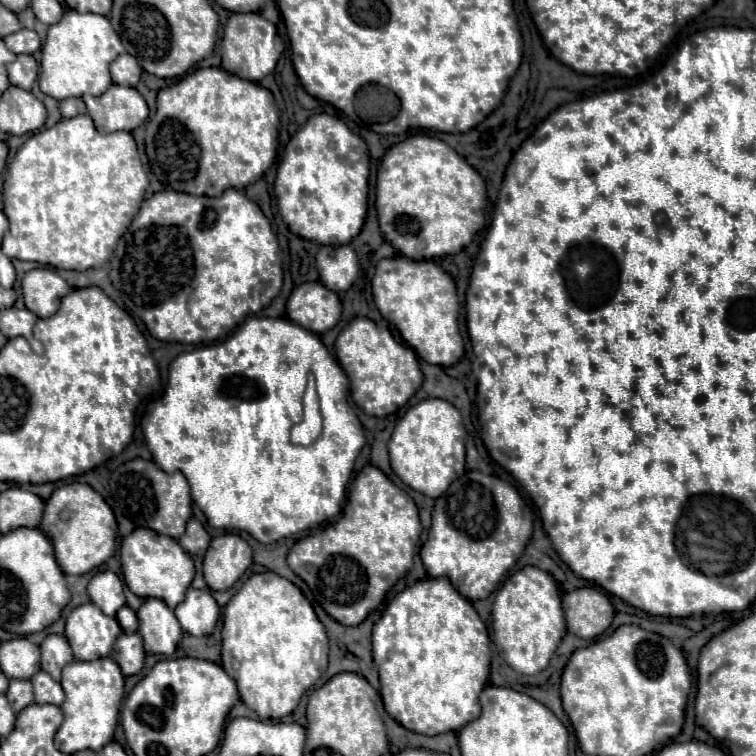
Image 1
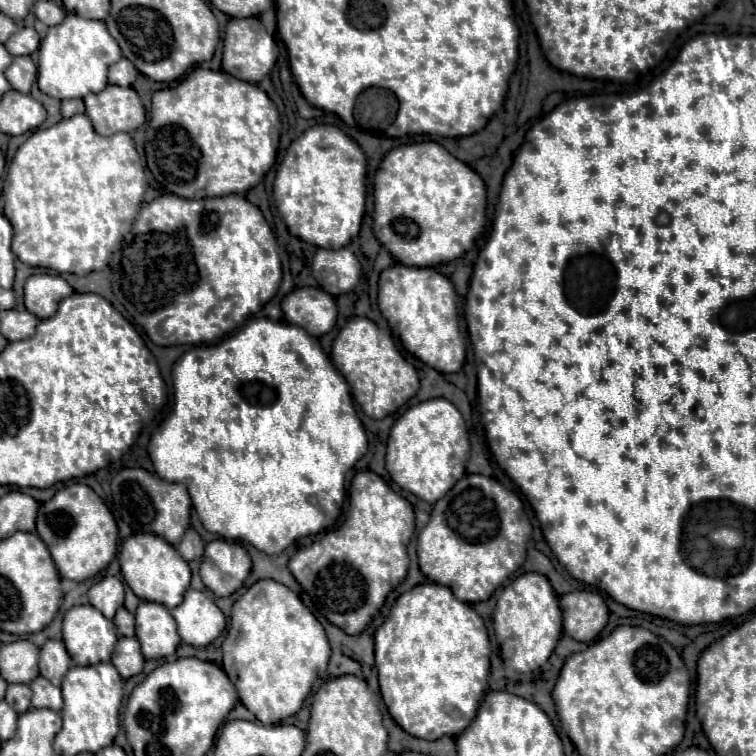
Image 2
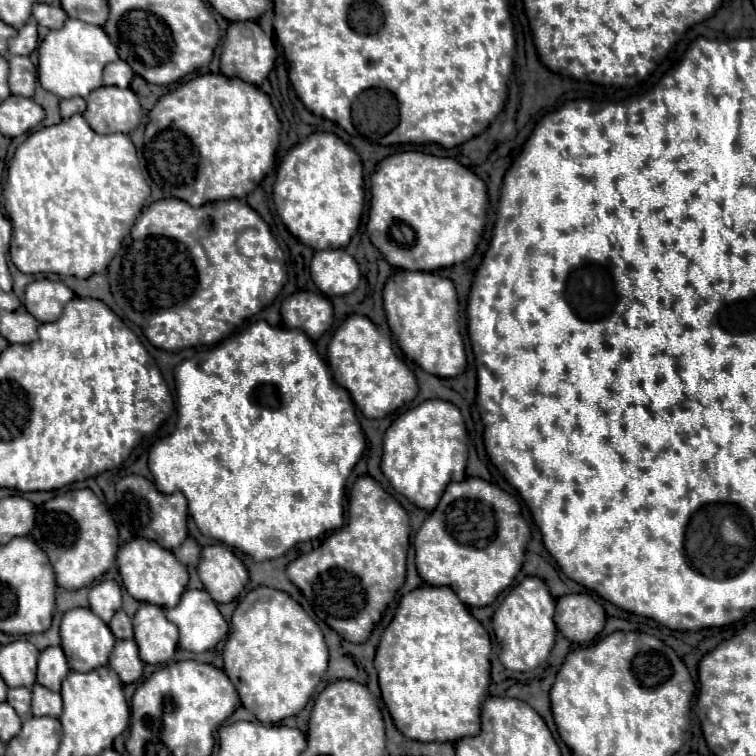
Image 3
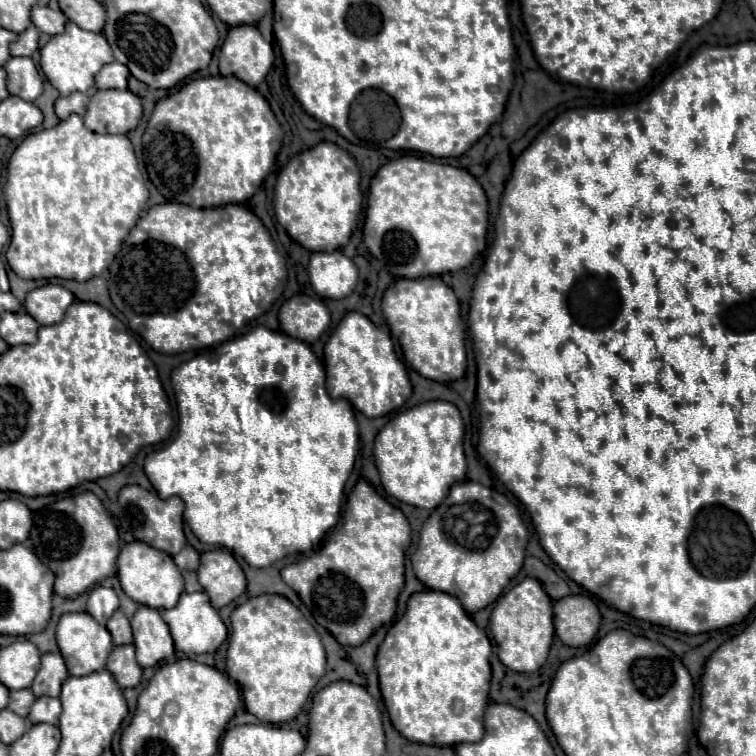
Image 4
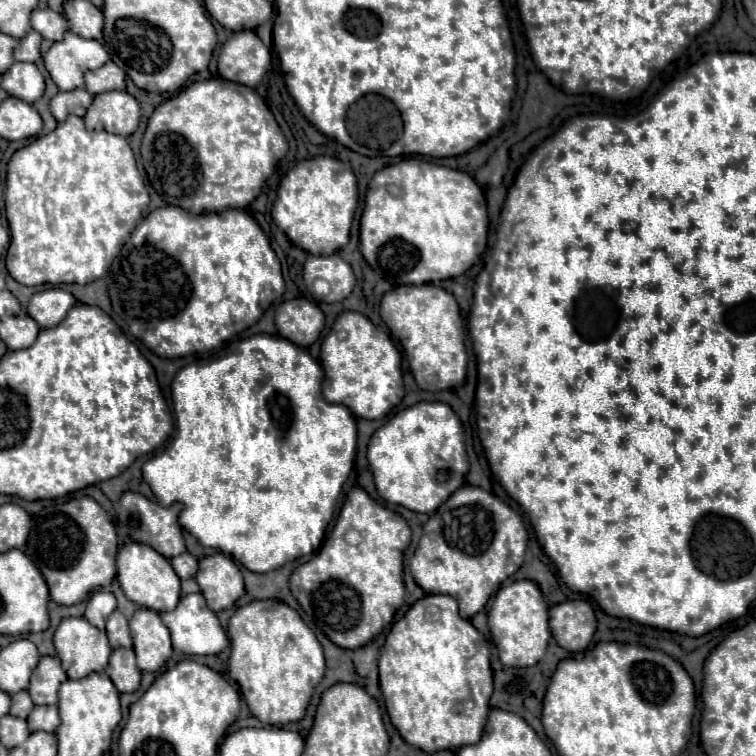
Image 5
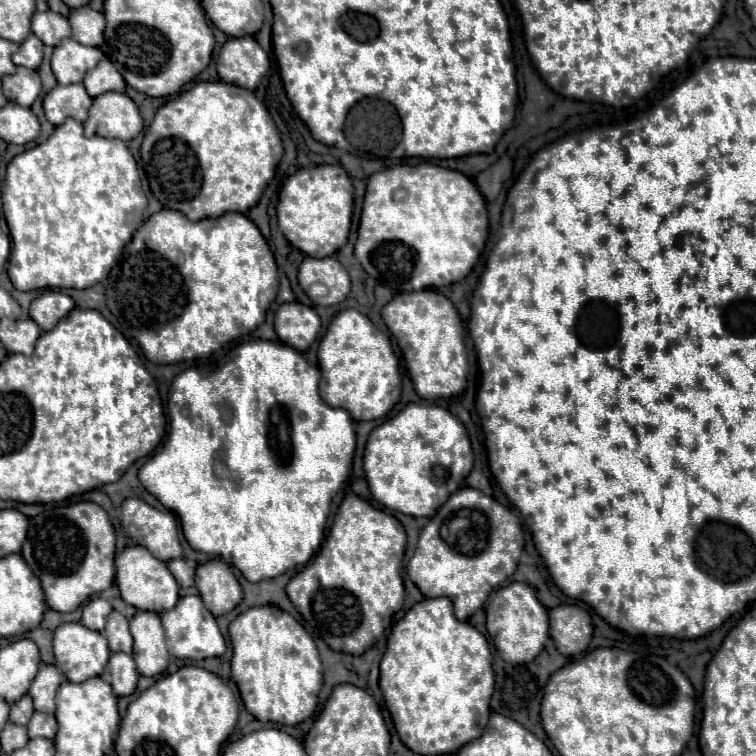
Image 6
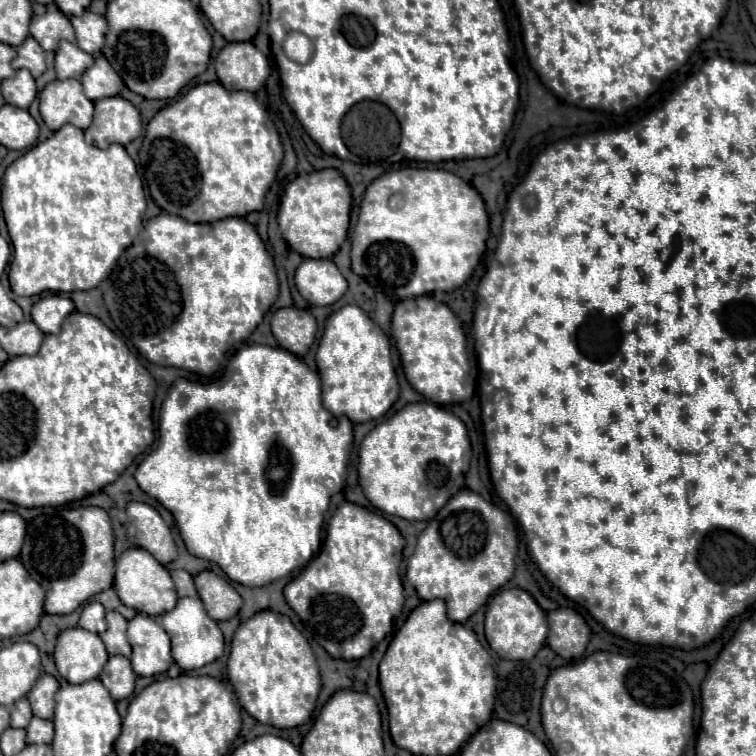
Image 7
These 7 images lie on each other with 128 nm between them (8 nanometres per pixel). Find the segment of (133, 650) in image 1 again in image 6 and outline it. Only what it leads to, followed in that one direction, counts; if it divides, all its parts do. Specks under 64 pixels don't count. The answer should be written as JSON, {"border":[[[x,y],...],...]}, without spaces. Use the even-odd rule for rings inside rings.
{"border":[[[116,652],[110,656],[106,674],[108,674],[108,682],[112,690],[116,692],[116,696],[130,696],[136,690],[136,684],[140,678],[134,658],[124,652]]]}

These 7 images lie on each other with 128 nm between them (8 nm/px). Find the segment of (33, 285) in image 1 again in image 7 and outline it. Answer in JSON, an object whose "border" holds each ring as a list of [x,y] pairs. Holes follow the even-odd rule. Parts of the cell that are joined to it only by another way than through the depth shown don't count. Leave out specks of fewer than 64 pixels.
{"border":[[[48,294],[32,306],[32,320],[44,334],[56,334],[62,328],[62,320],[74,310],[74,302],[68,296]]]}

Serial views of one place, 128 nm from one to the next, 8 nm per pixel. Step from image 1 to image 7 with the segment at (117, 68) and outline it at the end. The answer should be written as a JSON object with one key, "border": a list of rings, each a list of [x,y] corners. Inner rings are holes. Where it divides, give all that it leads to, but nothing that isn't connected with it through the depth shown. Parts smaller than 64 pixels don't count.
{"border":[[[98,56],[98,58],[94,60],[94,66],[88,68],[88,72],[84,72],[84,76],[82,76],[84,94],[86,94],[92,102],[96,102],[96,100],[100,100],[100,98],[116,96],[122,86],[124,86],[124,82],[122,82],[120,76],[112,70],[112,66],[108,64],[108,60],[104,60],[104,56]]]}

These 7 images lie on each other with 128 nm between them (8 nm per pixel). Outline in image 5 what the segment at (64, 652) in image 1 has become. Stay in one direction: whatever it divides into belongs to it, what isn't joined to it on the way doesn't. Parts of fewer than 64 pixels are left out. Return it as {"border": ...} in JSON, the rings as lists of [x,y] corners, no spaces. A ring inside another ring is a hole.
{"border":[[[44,656],[40,658],[40,664],[36,668],[36,674],[30,682],[30,696],[34,704],[38,706],[56,706],[58,700],[58,688],[66,680],[66,672],[62,670],[58,656]]]}

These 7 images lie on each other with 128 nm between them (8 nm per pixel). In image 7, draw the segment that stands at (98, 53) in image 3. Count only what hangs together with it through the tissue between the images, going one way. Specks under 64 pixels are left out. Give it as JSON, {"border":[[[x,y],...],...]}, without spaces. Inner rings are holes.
{"border":[[[60,42],[56,50],[56,72],[58,80],[68,80],[68,78],[80,78],[84,70],[88,70],[94,64],[94,56],[80,50],[72,42]]]}

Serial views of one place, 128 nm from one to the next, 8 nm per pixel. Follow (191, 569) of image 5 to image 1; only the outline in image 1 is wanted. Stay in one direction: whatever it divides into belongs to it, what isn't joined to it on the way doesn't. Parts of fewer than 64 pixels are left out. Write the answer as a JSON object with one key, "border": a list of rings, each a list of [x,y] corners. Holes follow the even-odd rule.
{"border":[[[190,518],[188,524],[186,524],[186,532],[184,532],[184,536],[178,542],[184,548],[184,552],[202,556],[206,552],[208,544],[210,544],[210,536],[208,536],[204,526],[196,518]]]}

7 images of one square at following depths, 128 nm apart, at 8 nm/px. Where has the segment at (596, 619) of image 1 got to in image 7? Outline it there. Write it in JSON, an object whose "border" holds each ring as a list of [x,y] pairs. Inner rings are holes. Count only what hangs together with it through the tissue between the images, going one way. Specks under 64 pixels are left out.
{"border":[[[558,608],[548,614],[548,646],[564,660],[580,658],[586,650],[590,630],[584,618],[572,608]]]}

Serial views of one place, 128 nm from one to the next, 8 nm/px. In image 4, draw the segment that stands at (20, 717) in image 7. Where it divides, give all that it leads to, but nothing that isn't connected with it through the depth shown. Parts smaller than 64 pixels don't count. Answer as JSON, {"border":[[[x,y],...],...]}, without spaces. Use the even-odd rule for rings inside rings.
{"border":[[[12,690],[8,710],[16,712],[18,716],[28,716],[34,700],[36,700],[36,696],[32,694],[32,690]]]}

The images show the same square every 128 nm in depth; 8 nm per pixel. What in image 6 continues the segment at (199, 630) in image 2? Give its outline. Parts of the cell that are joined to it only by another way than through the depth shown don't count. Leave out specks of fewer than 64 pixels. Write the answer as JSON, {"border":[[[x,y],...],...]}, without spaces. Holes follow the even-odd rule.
{"border":[[[184,596],[178,600],[176,608],[162,612],[160,620],[164,624],[166,636],[168,636],[168,650],[172,656],[180,660],[206,660],[214,656],[222,656],[226,652],[224,636],[216,624],[216,618],[204,608],[200,596]]]}

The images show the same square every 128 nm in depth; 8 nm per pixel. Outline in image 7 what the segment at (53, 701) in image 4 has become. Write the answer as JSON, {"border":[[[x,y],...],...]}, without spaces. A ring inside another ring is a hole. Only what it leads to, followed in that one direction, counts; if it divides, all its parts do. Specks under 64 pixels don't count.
{"border":[[[32,718],[26,728],[26,742],[28,744],[50,744],[54,738],[54,724],[52,720]]]}

